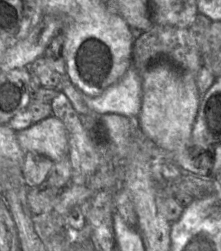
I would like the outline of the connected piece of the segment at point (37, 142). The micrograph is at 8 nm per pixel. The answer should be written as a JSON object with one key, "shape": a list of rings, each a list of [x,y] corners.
{"shape":[[[56,116],[33,123],[30,127],[16,131],[19,145],[25,152],[44,155],[54,162],[69,156],[66,128]]]}

